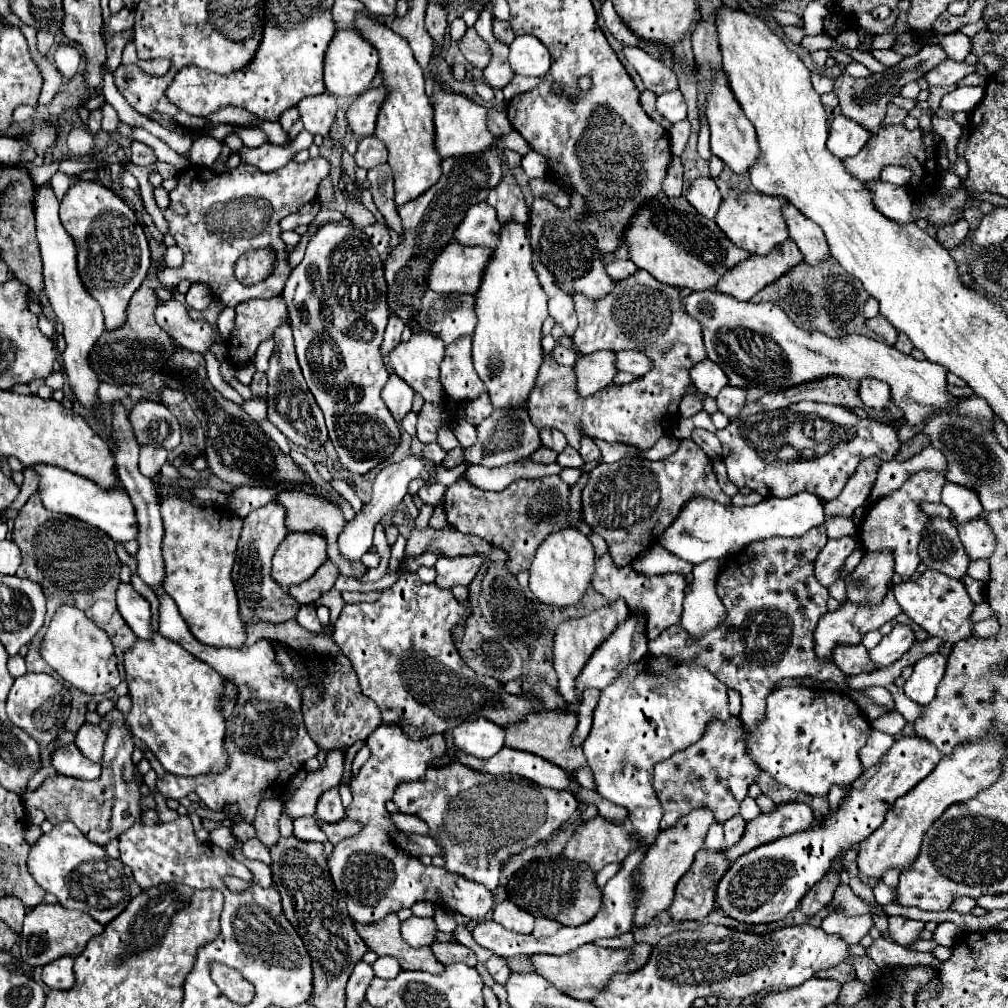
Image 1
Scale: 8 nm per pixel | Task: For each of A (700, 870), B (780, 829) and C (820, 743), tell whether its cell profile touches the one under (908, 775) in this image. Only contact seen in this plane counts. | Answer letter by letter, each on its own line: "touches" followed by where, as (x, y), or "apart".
A: touches (718, 883)
B: touches (773, 840)
C: touches (856, 779)

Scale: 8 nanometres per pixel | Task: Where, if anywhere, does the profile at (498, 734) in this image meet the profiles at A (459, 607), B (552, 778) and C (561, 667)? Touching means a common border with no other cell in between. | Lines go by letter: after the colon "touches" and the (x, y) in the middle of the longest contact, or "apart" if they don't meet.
A: touches (477, 718)
B: touches (477, 756)
C: apart

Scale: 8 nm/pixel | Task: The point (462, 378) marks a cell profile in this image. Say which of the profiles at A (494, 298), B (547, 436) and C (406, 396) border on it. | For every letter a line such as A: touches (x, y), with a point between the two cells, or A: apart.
A: touches (474, 367)
B: apart
C: apart

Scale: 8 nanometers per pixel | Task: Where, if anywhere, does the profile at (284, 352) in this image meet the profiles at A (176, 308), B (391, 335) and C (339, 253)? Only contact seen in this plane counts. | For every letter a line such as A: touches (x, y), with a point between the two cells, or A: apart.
A: apart
B: apart
C: touches (306, 383)

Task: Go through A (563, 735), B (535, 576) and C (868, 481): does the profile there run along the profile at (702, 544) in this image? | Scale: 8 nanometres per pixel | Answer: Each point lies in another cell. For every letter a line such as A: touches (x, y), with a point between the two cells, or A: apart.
A: apart
B: apart
C: touches (834, 515)

